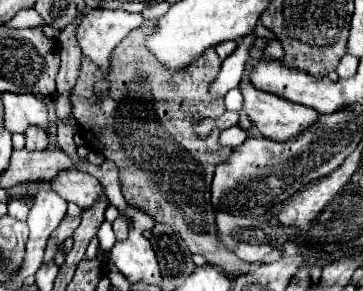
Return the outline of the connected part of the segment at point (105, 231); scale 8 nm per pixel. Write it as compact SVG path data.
M105 220L101 226L99 226L99 244L103 250L109 250L113 244L115 244L115 234L111 230L111 224Z

